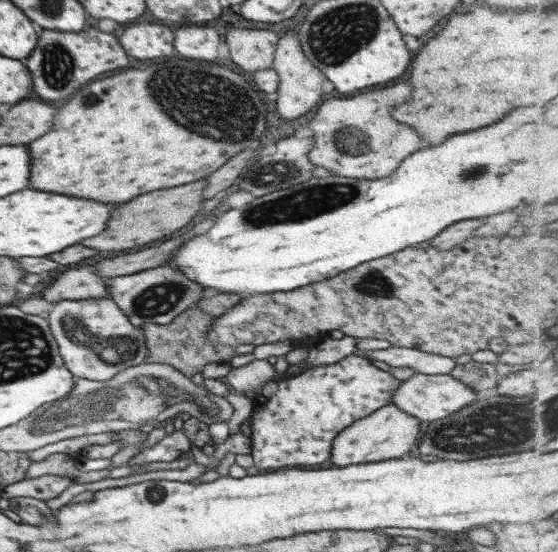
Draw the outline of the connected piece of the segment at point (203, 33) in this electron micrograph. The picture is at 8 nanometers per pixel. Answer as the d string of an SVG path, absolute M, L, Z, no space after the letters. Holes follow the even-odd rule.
M210 27L178 29L178 31L174 31L172 44L173 49L176 49L186 59L212 61L214 57L220 57L222 54L218 31L210 29ZM216 47L220 47L220 53L216 53Z

